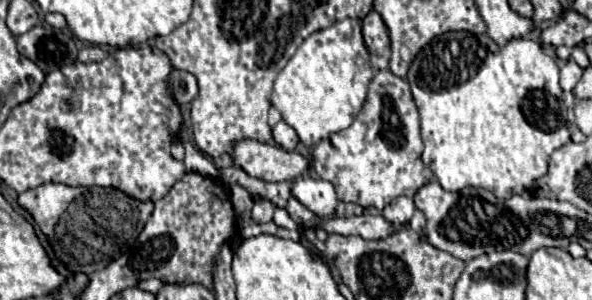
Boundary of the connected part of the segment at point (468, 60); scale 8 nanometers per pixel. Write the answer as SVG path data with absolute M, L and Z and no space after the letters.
M445 32L445 34L437 36L437 38L433 38L415 56L407 78L409 78L409 84L411 84L415 104L419 108L419 116L421 116L421 136L423 136L424 144L421 158L431 158L429 168L437 176L437 180L443 186L443 190L459 192L459 190L463 190L467 186L473 186L473 188L485 188L485 190L493 192L497 198L511 198L511 194L521 194L523 190L527 190L531 186L531 182L535 182L537 178L545 176L549 156L557 148L561 148L563 144L567 144L571 140L571 132L569 132L569 124L567 124L567 108L563 104L563 90L559 86L559 66L555 64L555 60L551 56L547 56L541 50L541 44L537 44L533 40L519 38L519 40L511 40L509 46L499 48L499 46L495 46L495 42L487 34L475 36L471 32Z

